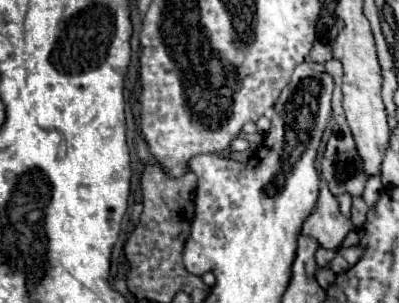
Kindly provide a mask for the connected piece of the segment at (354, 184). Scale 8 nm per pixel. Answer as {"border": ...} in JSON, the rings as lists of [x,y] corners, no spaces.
{"border":[[[335,57],[329,59],[325,63],[325,69],[329,75],[333,75],[335,79],[335,91],[333,91],[333,131],[331,131],[331,137],[329,137],[329,143],[327,143],[327,149],[323,153],[323,161],[321,161],[321,175],[325,177],[325,181],[329,183],[329,189],[333,195],[341,195],[341,193],[351,193],[351,195],[361,195],[363,189],[365,189],[365,173],[361,169],[361,159],[355,151],[355,141],[353,141],[353,135],[347,127],[347,121],[345,121],[345,111],[343,111],[343,105],[341,105],[341,77],[343,77],[343,65],[341,61],[337,61]]]}

